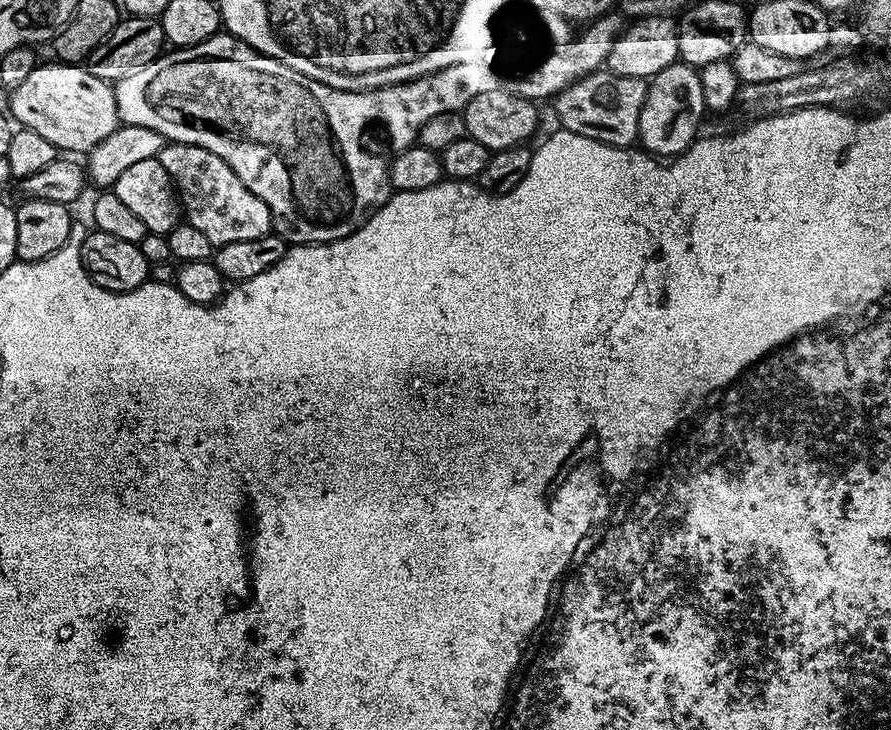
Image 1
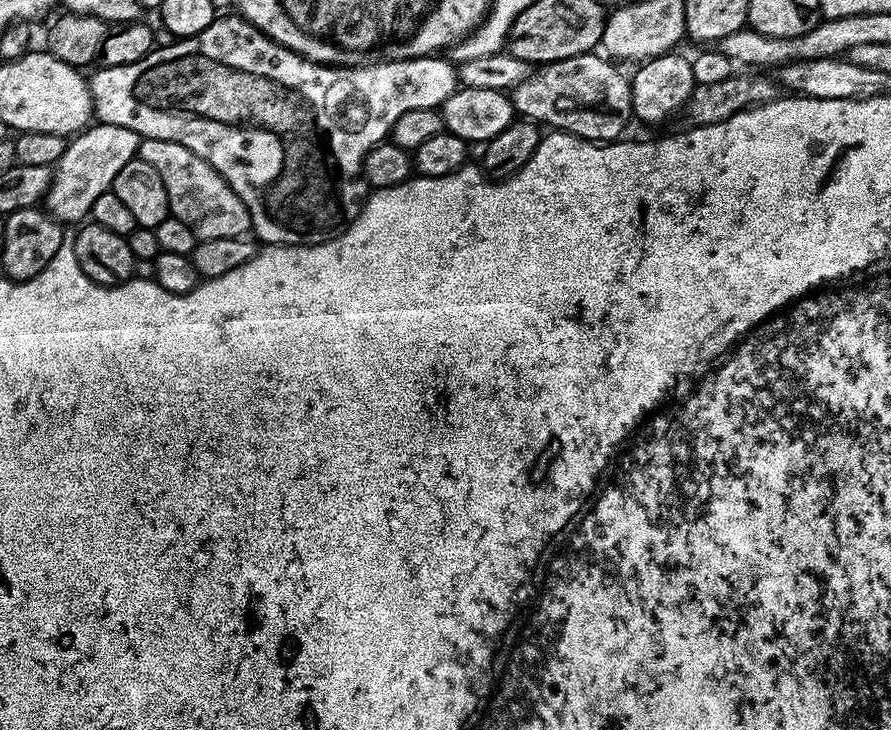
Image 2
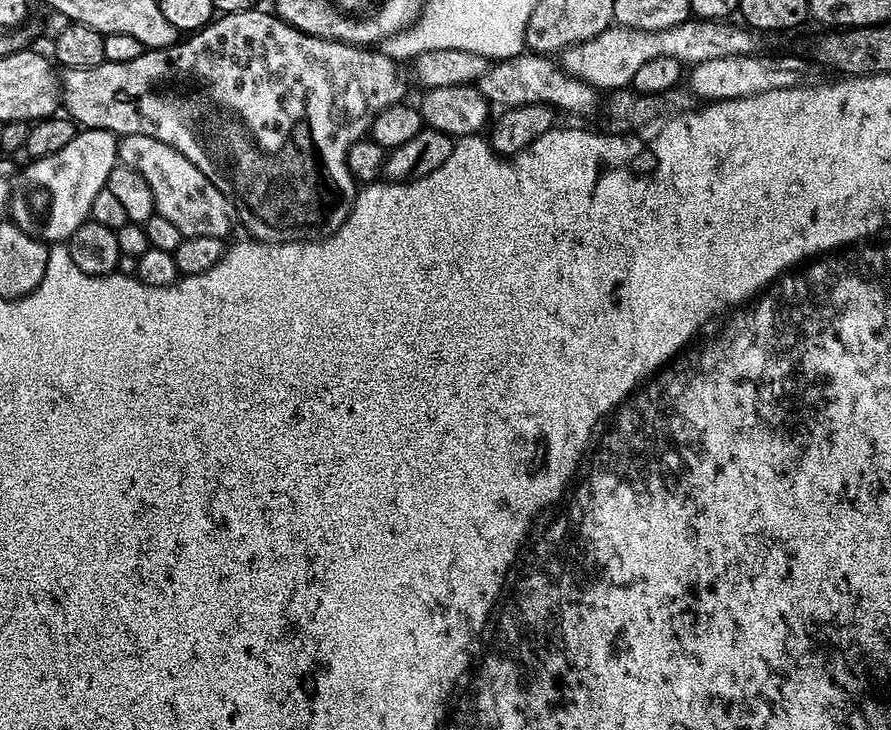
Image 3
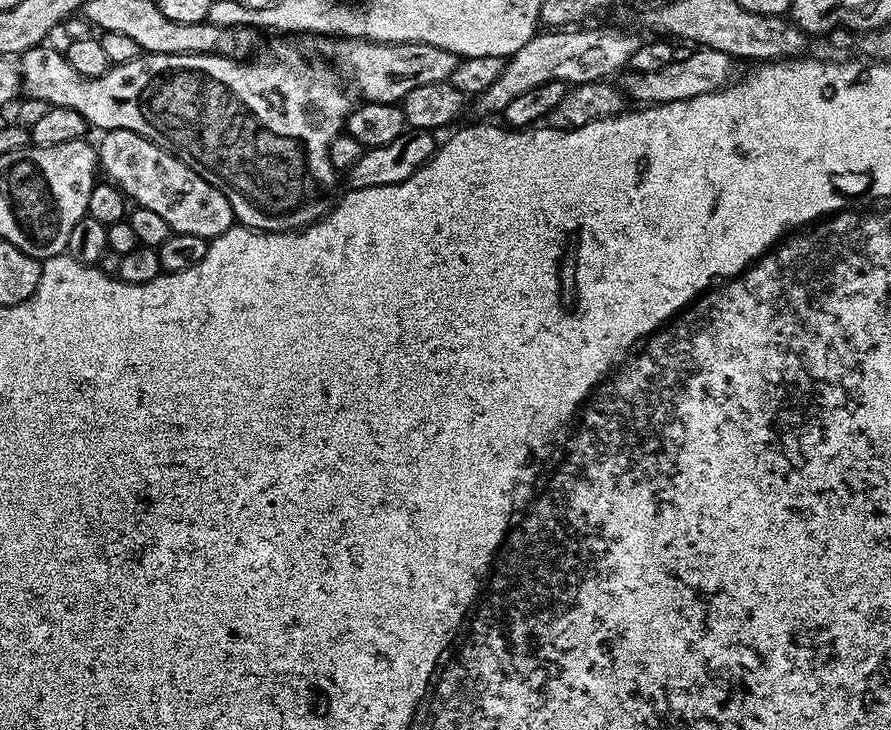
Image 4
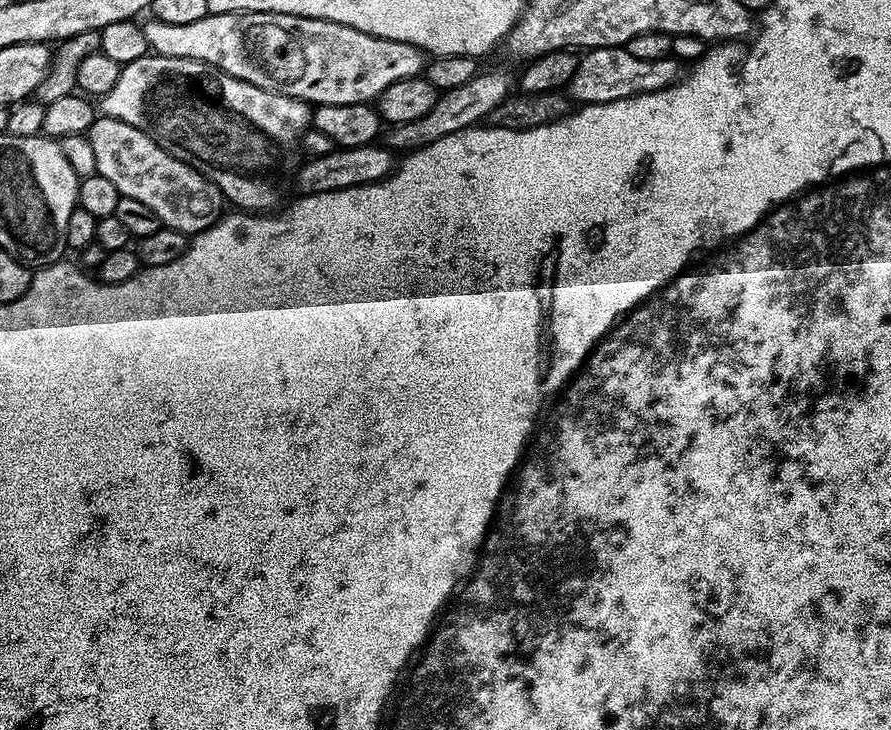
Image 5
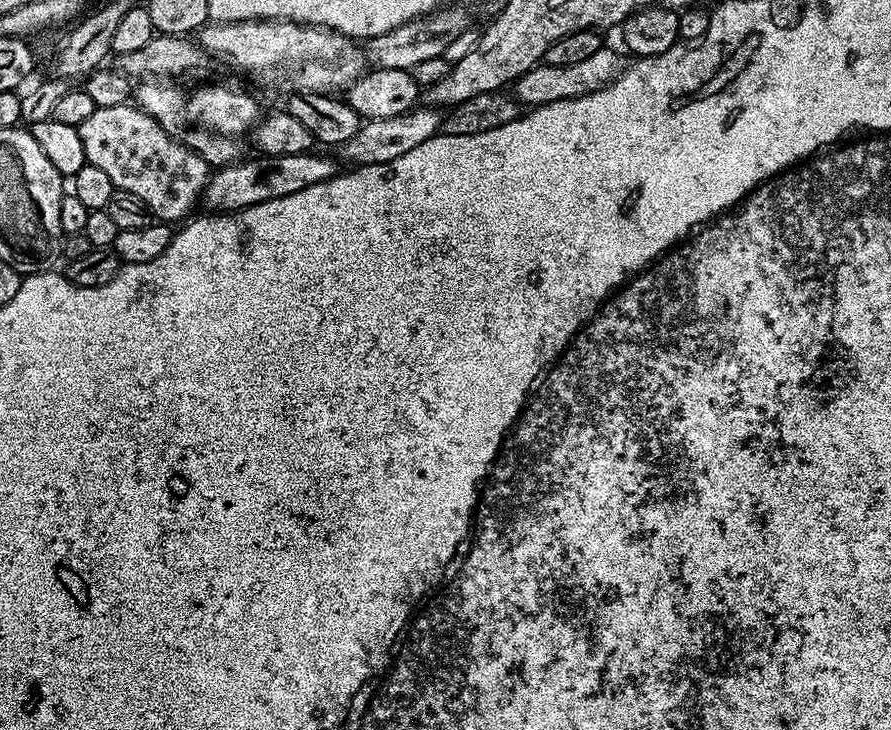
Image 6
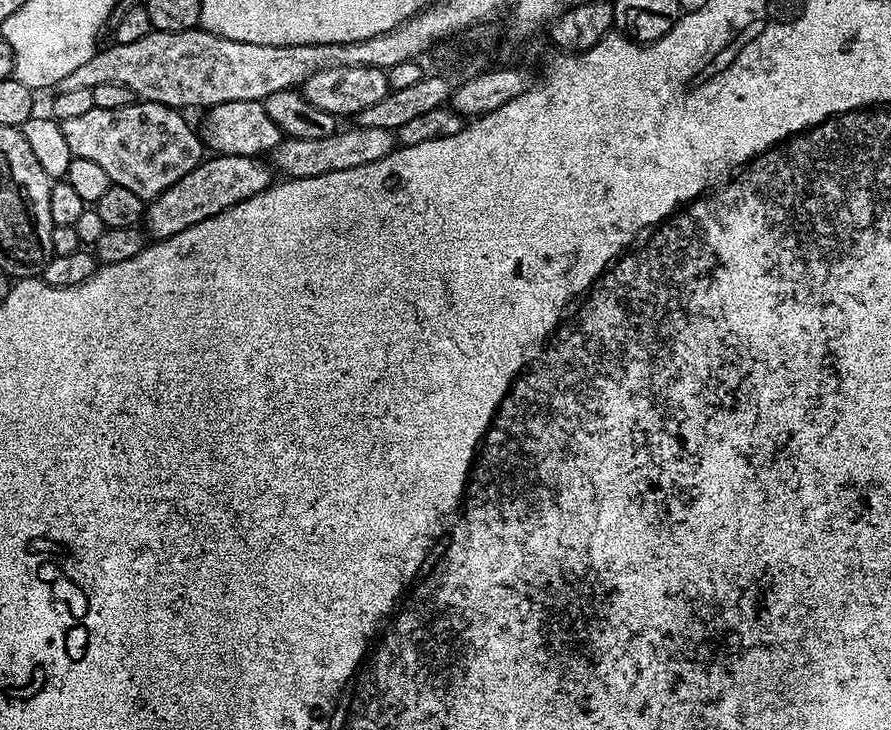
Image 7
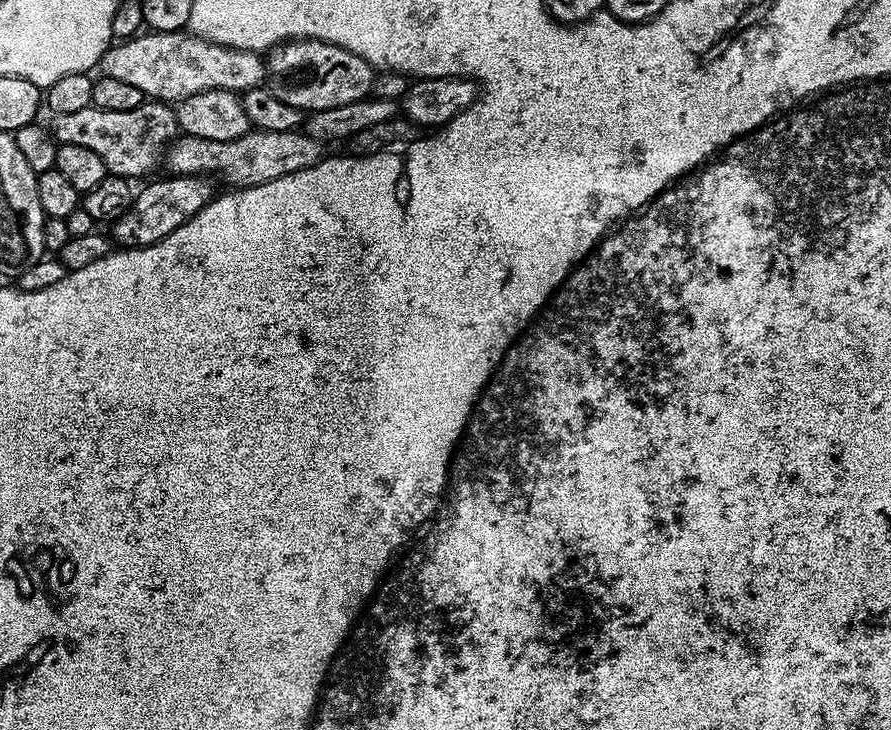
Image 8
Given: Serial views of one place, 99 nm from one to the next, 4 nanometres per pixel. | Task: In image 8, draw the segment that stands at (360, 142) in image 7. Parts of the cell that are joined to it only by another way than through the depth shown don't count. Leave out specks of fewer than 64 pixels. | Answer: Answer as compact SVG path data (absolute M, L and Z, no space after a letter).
M249 130L249 132L242 138L234 138L230 142L210 142L206 138L194 138L193 136L181 135L179 138L172 141L167 153L166 153L166 164L169 164L171 175L173 176L203 176L205 178L217 178L221 176L222 179L228 183L228 186L235 186L237 189L249 188L250 186L258 186L262 182L274 182L274 178L282 178L286 174L298 174L300 170L306 170L325 159L326 156L325 145L321 144L320 141L314 140L307 136L307 133L302 130L295 132L261 132L259 130Z

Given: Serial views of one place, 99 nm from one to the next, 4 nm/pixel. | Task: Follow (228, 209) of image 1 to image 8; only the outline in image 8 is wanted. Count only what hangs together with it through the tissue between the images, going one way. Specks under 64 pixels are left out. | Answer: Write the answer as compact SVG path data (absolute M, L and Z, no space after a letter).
M145 102L134 110L91 107L74 114L62 114L51 122L50 131L57 145L86 146L86 150L94 150L94 154L102 158L109 174L125 178L151 177L178 136L175 111L164 102Z

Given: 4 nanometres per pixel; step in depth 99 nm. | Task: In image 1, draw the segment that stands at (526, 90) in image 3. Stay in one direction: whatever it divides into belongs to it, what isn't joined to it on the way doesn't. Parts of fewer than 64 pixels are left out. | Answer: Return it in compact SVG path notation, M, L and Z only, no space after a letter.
M607 70L592 72L555 97L559 127L565 132L582 134L615 148L631 148L640 134L638 118L642 114L647 93L647 79L626 78Z

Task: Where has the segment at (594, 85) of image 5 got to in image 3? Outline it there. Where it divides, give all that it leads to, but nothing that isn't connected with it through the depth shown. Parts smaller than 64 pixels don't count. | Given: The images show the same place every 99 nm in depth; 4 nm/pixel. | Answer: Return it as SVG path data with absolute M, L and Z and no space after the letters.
M731 56L730 58L710 58L708 62L691 65L686 76L686 87L697 101L715 102L750 98L754 94L766 94L766 90L790 90L803 88L817 79L817 69L811 59L800 56Z

